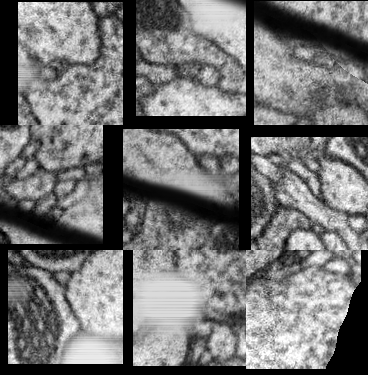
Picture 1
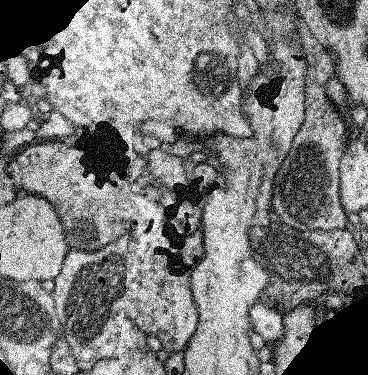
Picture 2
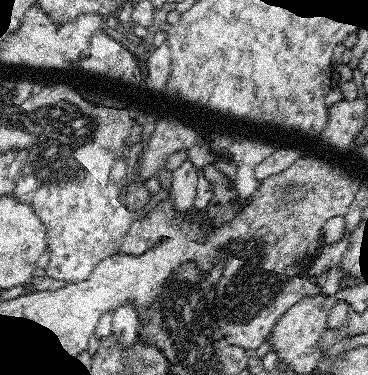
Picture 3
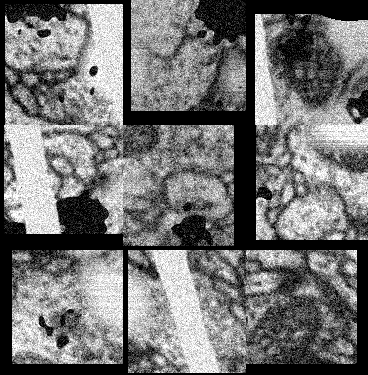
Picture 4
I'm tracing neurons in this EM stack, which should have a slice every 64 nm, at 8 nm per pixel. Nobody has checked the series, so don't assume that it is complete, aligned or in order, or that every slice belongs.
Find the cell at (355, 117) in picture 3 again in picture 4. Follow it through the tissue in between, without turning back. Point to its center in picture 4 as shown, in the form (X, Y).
(193, 193)

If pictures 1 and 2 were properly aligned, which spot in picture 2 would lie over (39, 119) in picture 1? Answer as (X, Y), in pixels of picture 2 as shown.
(190, 332)

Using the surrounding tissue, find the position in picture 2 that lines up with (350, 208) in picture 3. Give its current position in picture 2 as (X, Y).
(335, 67)

